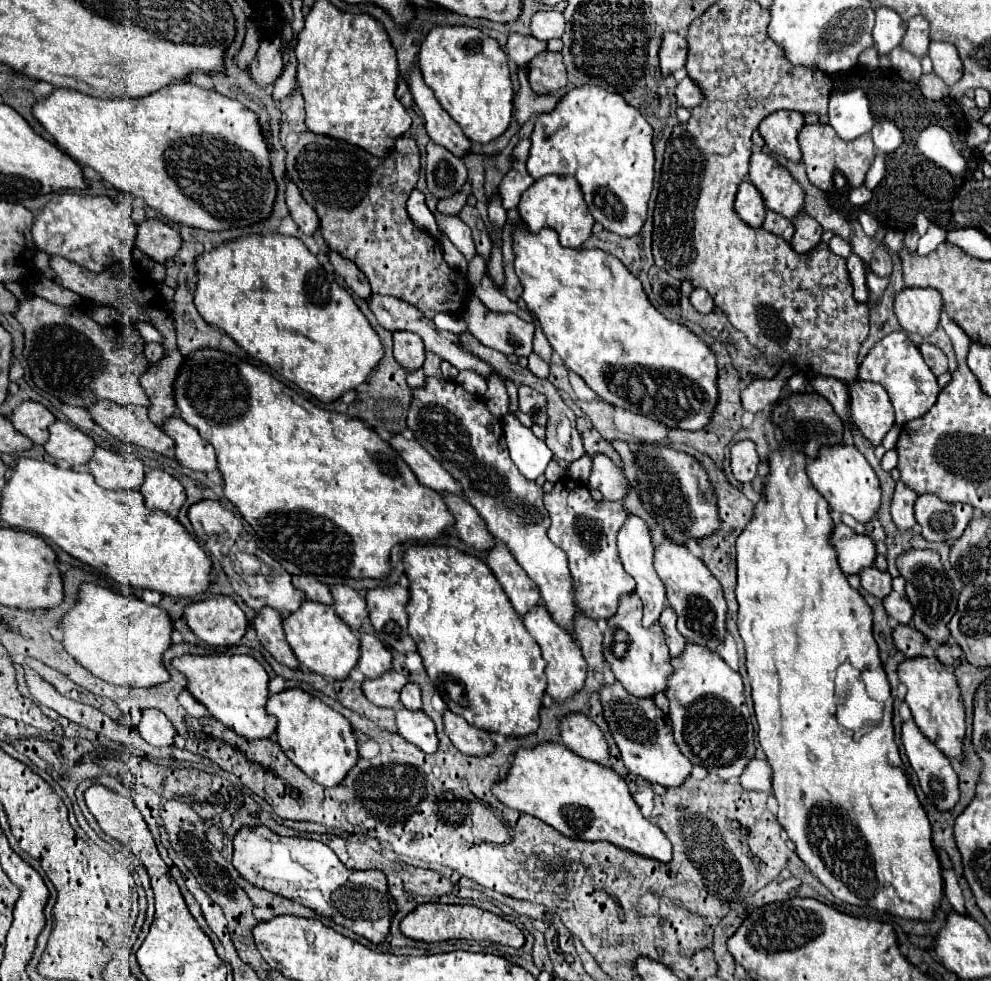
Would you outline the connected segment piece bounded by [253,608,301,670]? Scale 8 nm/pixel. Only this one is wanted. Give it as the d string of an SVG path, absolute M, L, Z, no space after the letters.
M263 608L259 612L259 616L255 618L253 622L253 628L255 632L259 634L259 640L263 644L263 648L283 666L287 668L301 668L297 656L293 654L291 646L287 644L287 638L285 638L285 632L283 632L283 626L281 626L281 614L273 608Z

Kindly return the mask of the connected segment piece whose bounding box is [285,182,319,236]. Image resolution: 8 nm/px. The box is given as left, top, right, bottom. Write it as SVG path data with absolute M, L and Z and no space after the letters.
M287 182L287 206L291 210L291 218L295 220L295 224L301 228L303 234L313 236L315 230L319 228L319 216L315 214L315 210L301 198L299 188L293 182Z

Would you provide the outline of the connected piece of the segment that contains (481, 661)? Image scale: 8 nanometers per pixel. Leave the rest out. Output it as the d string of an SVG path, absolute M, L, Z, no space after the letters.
M411 546L403 556L403 564L411 582L411 600L407 602L409 632L429 678L449 710L463 716L475 728L497 732L507 738L535 734L539 728L539 710L543 706L541 698L547 688L545 660L489 566L449 546Z

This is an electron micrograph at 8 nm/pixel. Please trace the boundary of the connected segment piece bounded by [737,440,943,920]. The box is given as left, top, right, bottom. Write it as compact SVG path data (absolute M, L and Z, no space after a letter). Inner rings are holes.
M797 440L789 442L787 446L779 450L769 452L769 474L763 482L763 498L755 504L753 518L745 526L745 530L737 538L737 602L739 602L739 632L745 642L745 652L747 652L747 674L751 680L751 698L753 698L753 708L755 708L755 718L759 724L759 744L767 756L767 762L773 770L773 794L779 802L779 824L783 830L789 834L789 840L797 846L799 858L805 862L805 866L841 900L849 904L869 904L871 908L891 912L895 916L901 916L905 920L931 920L935 908L941 902L943 896L943 878L941 878L941 864L939 858L933 850L931 842L931 824L927 820L927 814L917 800L917 794L913 786L909 786L909 780L903 770L903 762L899 756L899 748L895 744L895 732L893 732L893 696L889 688L887 674L883 670L883 662L879 656L879 646L873 638L873 616L869 604L863 600L863 596L849 586L847 576L841 572L837 564L837 552L831 544L831 534L833 534L833 520L831 520L831 510L827 500L813 488L809 476L807 476L807 458L803 454L803 444L797 444ZM845 660L853 660L853 668L861 672L867 684L867 692L871 692L873 698L883 702L883 718L873 726L871 732L863 734L859 740L853 738L853 732L845 730L839 726L837 716L835 716L835 706L833 706L833 692L835 688L835 670L839 664Z

